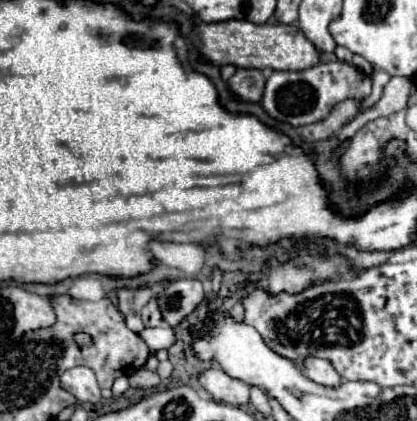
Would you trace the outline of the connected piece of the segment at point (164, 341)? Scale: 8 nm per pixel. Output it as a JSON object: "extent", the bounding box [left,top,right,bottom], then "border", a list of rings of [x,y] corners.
{"extent":[139,326,175,350],"border":[[[159,326],[159,328],[145,328],[139,334],[149,348],[153,350],[161,350],[161,348],[169,348],[175,342],[175,334],[169,326]]]}

